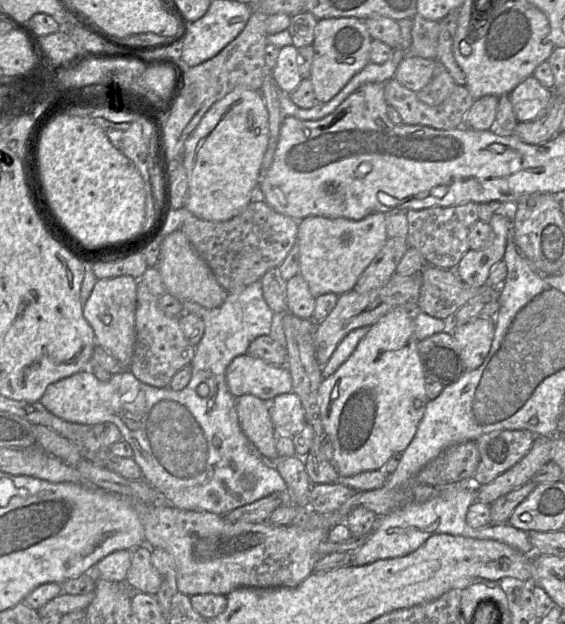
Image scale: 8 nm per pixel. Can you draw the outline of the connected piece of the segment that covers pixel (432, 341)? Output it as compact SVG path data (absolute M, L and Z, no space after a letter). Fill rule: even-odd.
M451 332L436 333L417 343L425 377L444 387L457 382L465 372L459 346Z

